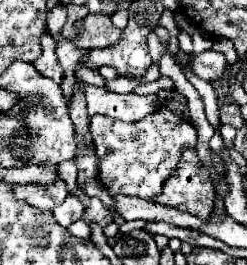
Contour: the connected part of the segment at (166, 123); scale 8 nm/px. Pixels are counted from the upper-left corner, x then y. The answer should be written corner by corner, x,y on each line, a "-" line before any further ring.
164,106
138,122
122,122
122,120
114,120
114,118
106,118
106,116
96,114
90,118
90,134
92,134
94,148
96,148
96,156
100,160
98,178
106,186
106,190
112,196
132,194
132,196
146,198
146,200
154,198
160,192
162,182
174,172
174,166
178,166
178,162
180,162
182,148
196,144
196,130
184,118
176,116
174,112
170,112

